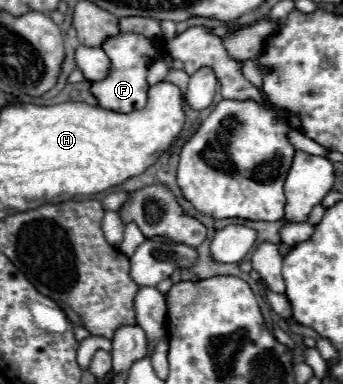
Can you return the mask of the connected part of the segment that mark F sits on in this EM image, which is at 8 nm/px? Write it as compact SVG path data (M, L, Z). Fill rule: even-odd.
M114 35L102 43L102 49L110 59L110 71L102 81L90 83L90 93L96 97L98 105L108 111L120 113L144 107L144 103L148 101L148 87L150 87L148 71L154 61L160 61L164 57L166 53L164 45L160 43L160 47L156 47L156 43L152 43L152 39L144 39L144 35Z

